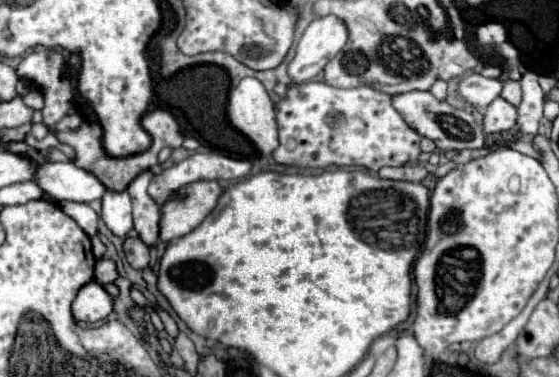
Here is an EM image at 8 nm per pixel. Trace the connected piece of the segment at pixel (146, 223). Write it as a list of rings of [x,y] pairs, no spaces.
[[[151,171],[139,173],[135,181],[127,187],[131,199],[133,199],[133,221],[135,221],[135,231],[139,233],[141,241],[147,247],[157,245],[159,241],[159,219],[161,211],[157,203],[147,195],[147,187],[151,181]]]

